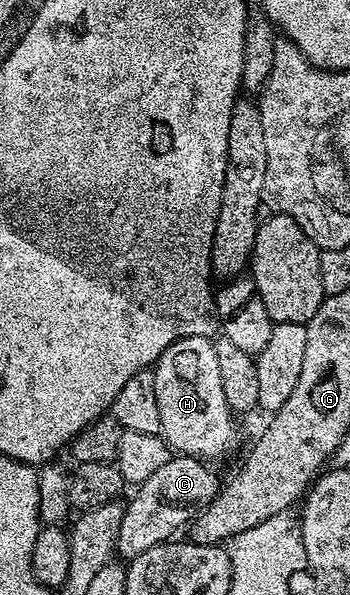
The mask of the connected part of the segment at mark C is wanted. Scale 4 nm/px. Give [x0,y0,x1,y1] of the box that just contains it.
[115,454,221,561]

